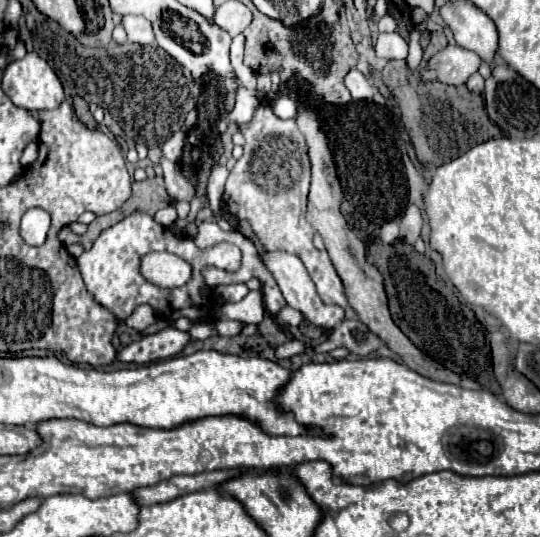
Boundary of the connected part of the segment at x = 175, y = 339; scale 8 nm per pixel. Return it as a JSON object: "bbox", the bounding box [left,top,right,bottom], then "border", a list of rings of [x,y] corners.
{"bbox":[118,320,190,364],"border":[[[168,320],[168,326],[156,334],[148,334],[138,342],[128,344],[122,352],[118,352],[120,362],[136,362],[146,364],[162,358],[172,358],[180,354],[190,342],[190,334],[174,328],[174,322]]]}

